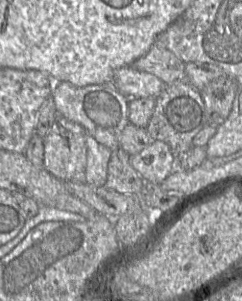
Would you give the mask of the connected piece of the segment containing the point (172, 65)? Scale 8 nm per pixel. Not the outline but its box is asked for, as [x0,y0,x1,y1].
[130,44,186,84]

